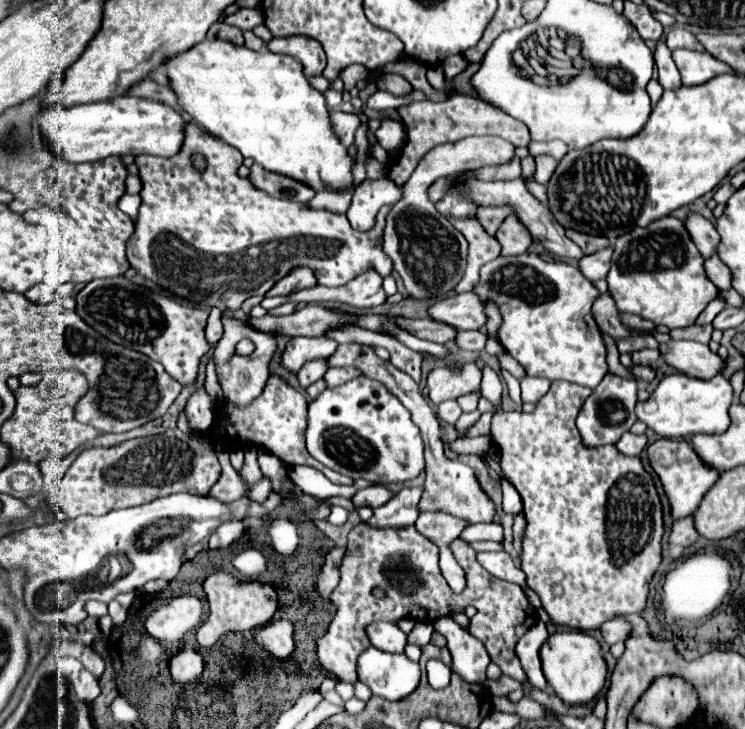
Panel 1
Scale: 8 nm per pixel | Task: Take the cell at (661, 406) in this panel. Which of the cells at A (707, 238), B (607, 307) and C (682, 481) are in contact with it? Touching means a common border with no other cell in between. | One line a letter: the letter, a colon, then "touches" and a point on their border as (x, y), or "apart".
A: apart
B: apart
C: touches (674, 437)

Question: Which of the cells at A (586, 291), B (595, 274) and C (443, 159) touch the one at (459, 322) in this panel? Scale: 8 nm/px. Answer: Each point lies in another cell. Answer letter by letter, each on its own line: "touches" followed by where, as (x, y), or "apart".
A: touches (478, 296)
B: apart
C: touches (443, 298)

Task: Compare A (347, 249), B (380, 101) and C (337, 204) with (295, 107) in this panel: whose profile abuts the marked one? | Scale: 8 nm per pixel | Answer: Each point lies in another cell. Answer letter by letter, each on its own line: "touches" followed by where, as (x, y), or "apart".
A: touches (219, 138)
B: apart
C: touches (335, 190)

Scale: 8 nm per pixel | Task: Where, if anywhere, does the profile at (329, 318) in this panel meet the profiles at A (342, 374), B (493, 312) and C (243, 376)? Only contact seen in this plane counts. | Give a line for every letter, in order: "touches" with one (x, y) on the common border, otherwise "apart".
A: apart
B: apart
C: touches (261, 330)

